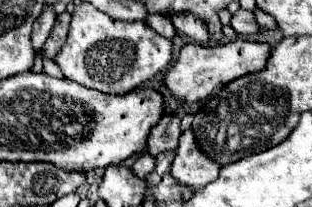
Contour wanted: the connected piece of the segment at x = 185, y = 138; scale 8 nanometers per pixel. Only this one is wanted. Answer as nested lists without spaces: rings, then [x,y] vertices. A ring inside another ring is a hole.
[[[187,130],[179,138],[179,148],[175,150],[171,176],[193,190],[207,186],[219,176],[219,166],[205,154],[201,154],[191,130]]]

